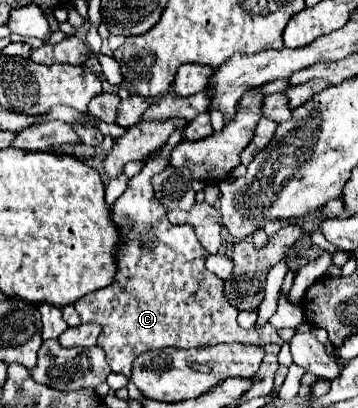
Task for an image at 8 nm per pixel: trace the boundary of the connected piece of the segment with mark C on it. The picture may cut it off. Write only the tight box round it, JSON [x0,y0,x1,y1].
[74,128,284,378]

